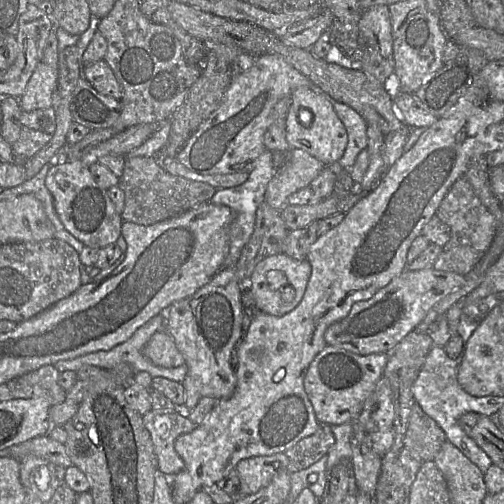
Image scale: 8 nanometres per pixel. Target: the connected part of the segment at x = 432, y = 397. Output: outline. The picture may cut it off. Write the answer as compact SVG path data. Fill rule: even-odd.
M434 345L429 351L423 366L411 386L414 401L422 410L431 417L443 430L447 440L454 444L466 457L485 473L492 464L489 456L468 436L460 427L458 419L466 412L483 413L490 412L497 404L495 396L475 397L465 392L457 381L459 364L463 357L463 348L456 359L451 359L443 346Z

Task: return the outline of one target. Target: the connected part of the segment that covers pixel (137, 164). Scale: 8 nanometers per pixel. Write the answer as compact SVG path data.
M157 157L126 158L118 184L124 191L123 222L151 225L177 216L198 204L209 202L216 188L204 182L185 179L169 174Z

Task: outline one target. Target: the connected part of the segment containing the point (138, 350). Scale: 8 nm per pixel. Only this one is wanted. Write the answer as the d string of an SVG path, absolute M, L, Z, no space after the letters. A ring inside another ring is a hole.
M162 310L160 314L152 317L145 324L140 326L129 339L116 345L112 349L108 351L101 350L101 351L89 353L89 354L82 355L70 360L61 360L56 362L54 366L61 373L66 370L77 372L82 366L85 366L85 365L94 365L103 369L110 369L124 362L129 364L132 368L134 368L135 371L148 372L153 378L164 377L164 378L182 383L188 372L188 368L185 363L181 366L177 366L173 368L164 368L164 367L154 365L149 359L147 359L142 354L142 349L144 345L149 341L151 336L155 332L165 329L165 322L166 322L166 312L163 312Z

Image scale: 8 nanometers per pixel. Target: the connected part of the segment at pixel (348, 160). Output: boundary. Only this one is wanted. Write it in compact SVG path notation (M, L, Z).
M332 100L333 107L338 117L343 122L348 143L343 156L337 162L337 169L351 169L357 155L368 145L367 127L364 118L350 106Z

